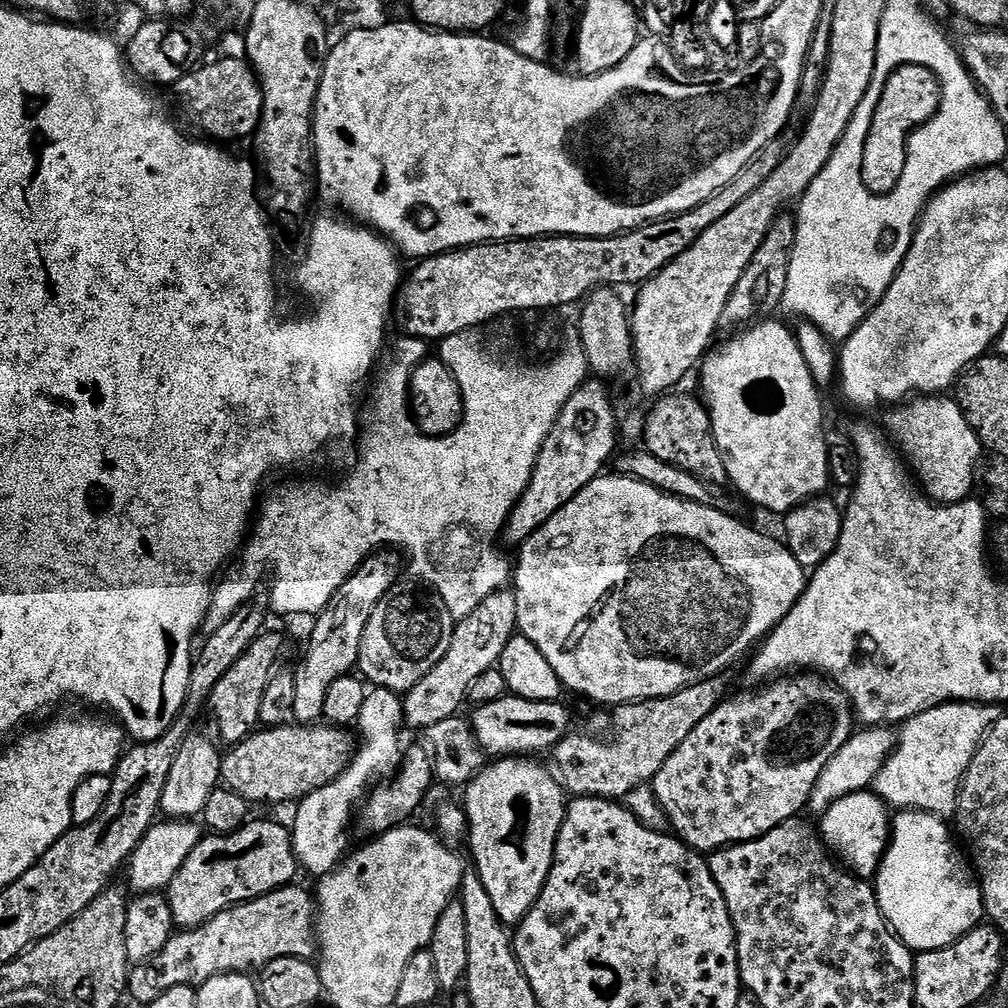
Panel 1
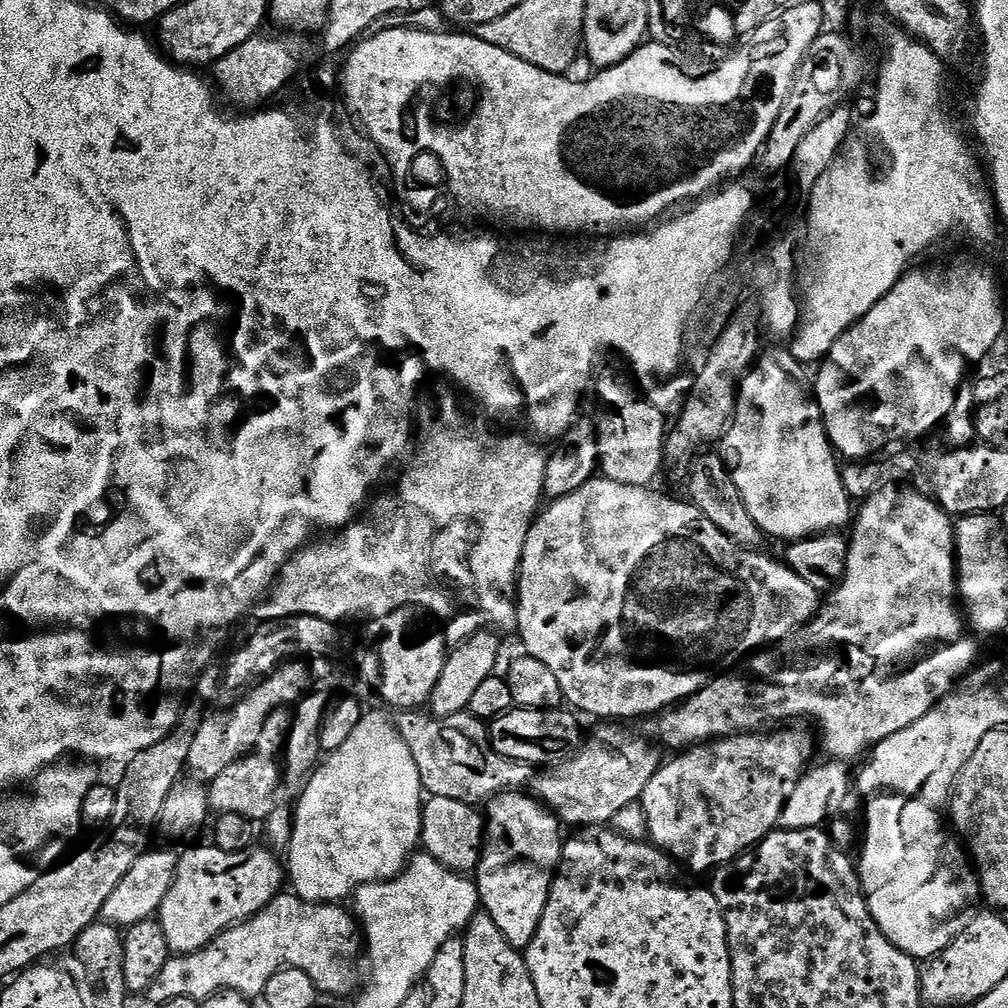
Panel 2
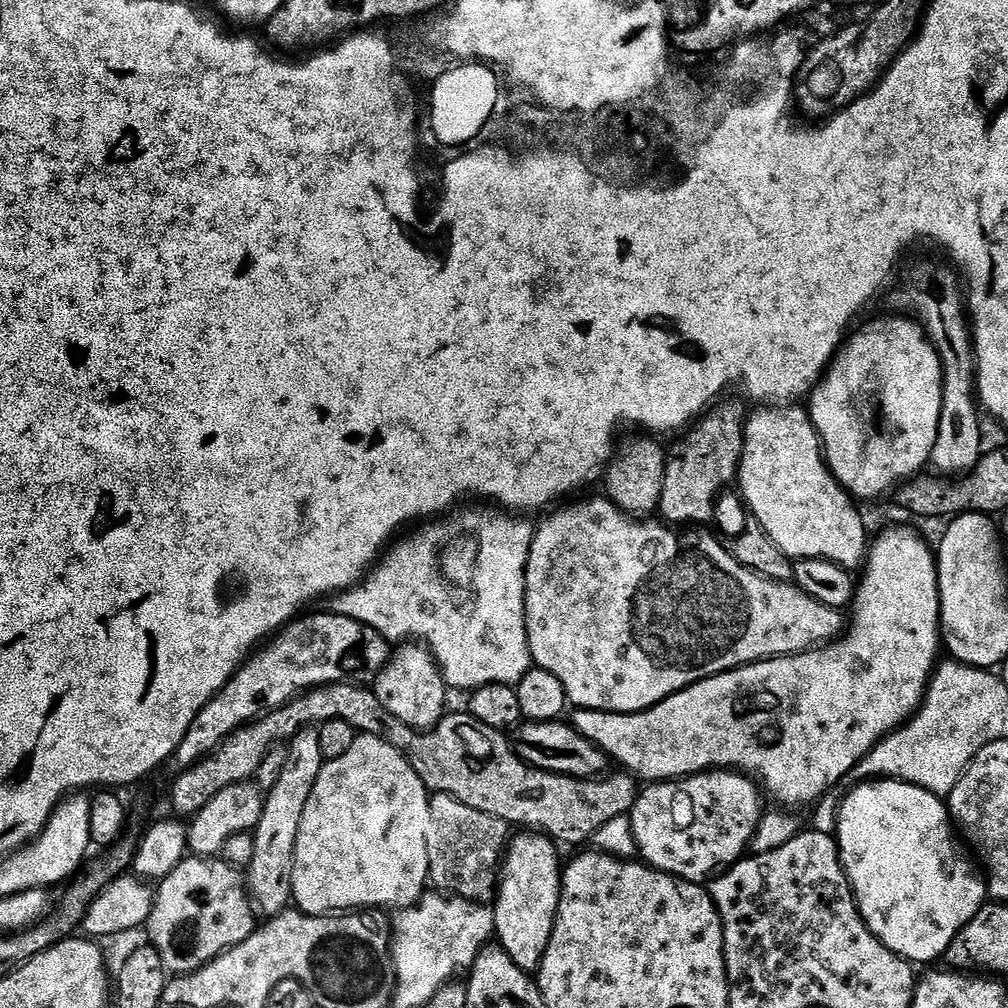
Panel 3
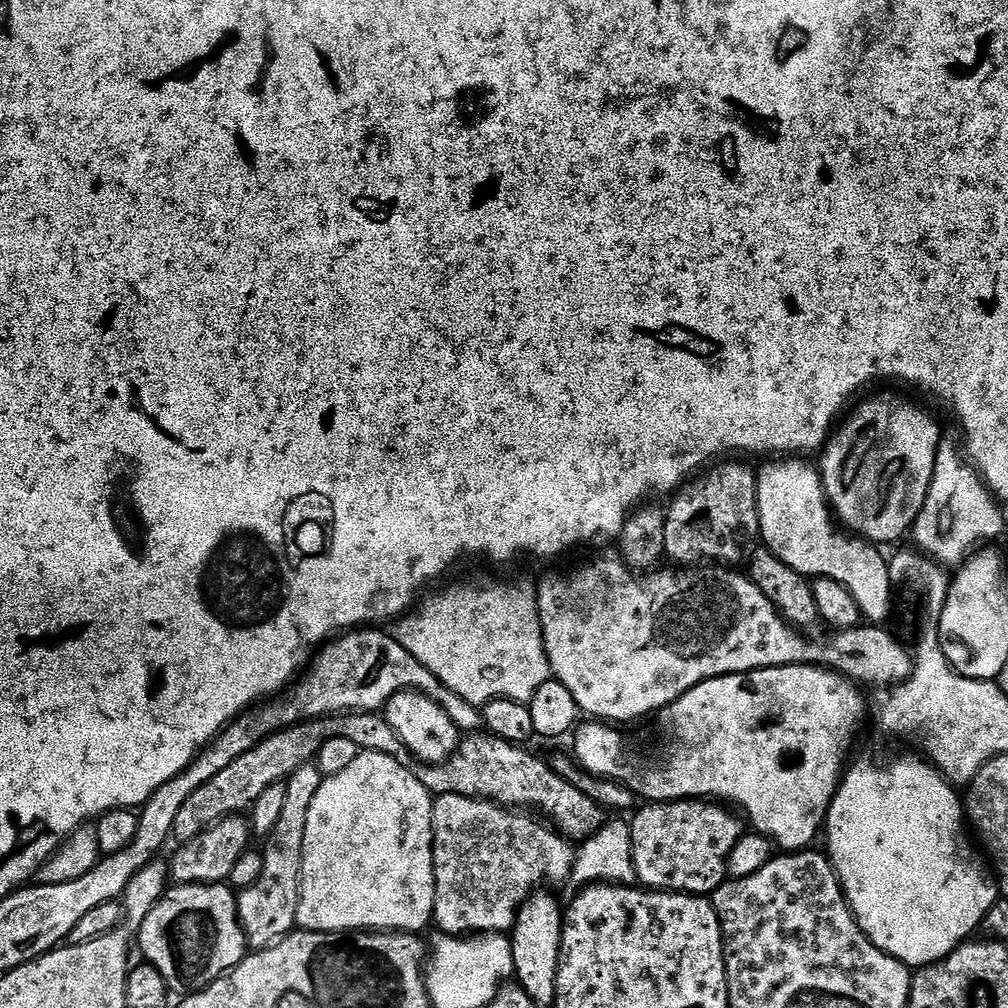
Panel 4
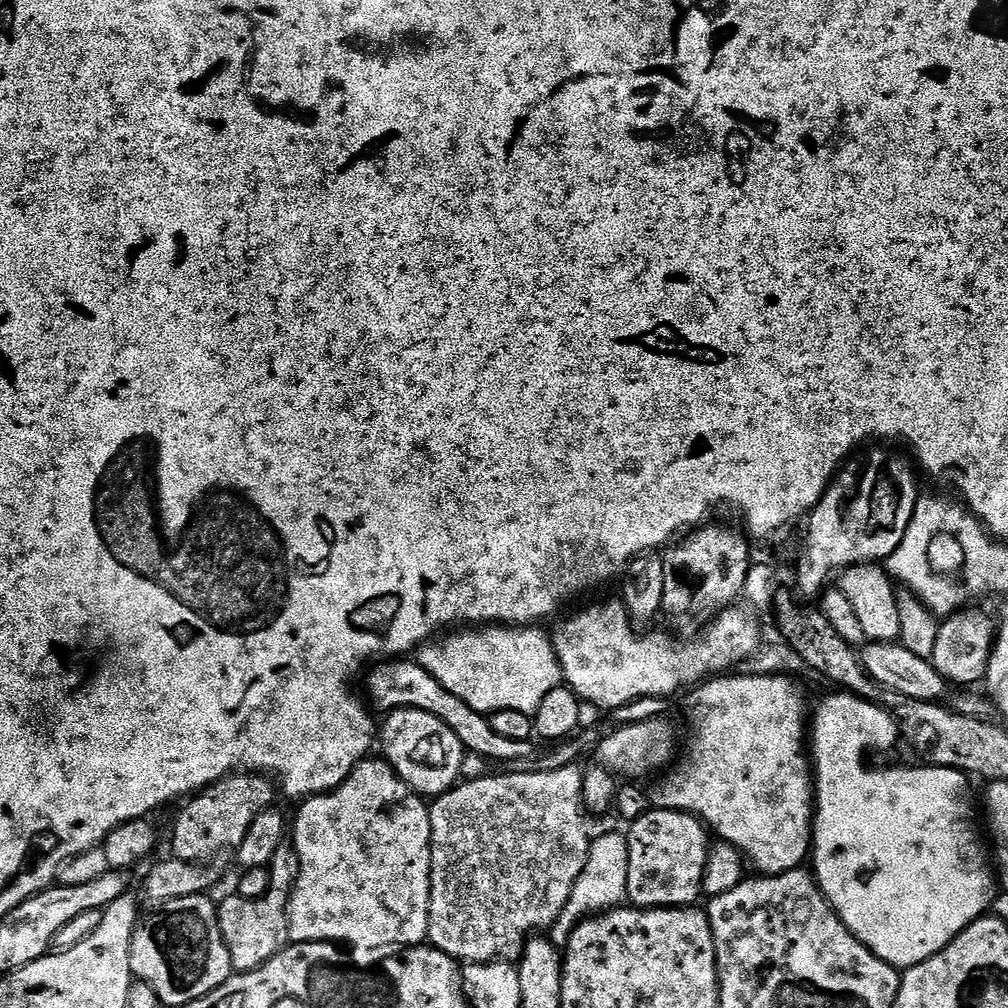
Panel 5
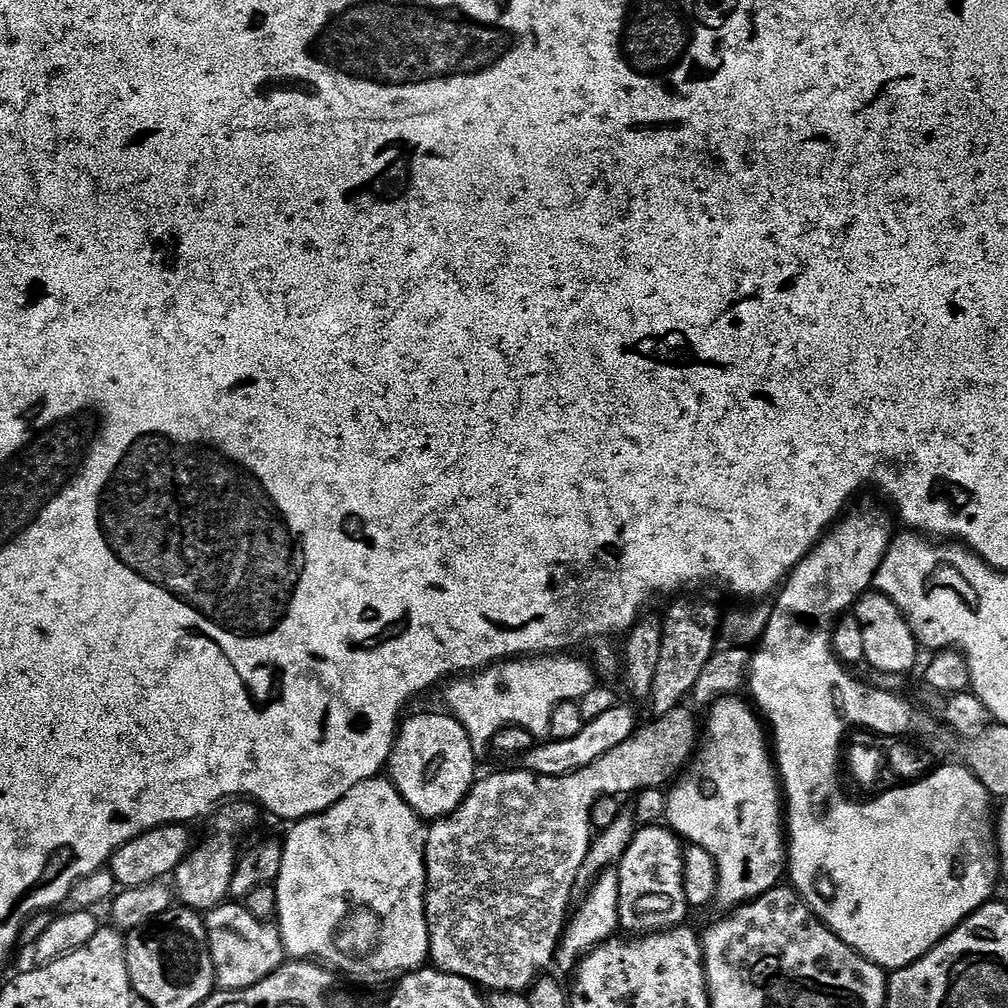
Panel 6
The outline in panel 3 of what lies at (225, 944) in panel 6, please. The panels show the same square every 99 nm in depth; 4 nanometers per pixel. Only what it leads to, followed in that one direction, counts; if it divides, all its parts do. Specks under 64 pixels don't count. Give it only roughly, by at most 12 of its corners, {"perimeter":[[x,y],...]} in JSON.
{"perimeter":[[319,727],[287,741],[252,832],[246,887],[271,918],[294,897],[302,810],[326,763]]}

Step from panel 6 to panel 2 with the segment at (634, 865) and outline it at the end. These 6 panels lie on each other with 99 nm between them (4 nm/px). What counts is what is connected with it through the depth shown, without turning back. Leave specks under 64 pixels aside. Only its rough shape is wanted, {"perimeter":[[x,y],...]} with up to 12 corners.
{"perimeter":[[800,726],[661,763],[647,839],[692,872],[779,825],[818,752]]}

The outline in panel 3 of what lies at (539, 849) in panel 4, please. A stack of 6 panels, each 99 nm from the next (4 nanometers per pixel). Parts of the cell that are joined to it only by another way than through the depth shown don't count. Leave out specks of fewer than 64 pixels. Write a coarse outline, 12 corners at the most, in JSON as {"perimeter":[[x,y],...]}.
{"perimeter":[[430,799],[428,875],[441,893],[495,897],[509,825]]}

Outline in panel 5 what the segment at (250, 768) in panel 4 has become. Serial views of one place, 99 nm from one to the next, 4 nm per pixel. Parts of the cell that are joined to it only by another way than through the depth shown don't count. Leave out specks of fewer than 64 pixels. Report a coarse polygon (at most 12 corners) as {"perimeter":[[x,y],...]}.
{"perimeter":[[237,772],[195,793],[171,855],[212,862],[273,807],[267,775]]}

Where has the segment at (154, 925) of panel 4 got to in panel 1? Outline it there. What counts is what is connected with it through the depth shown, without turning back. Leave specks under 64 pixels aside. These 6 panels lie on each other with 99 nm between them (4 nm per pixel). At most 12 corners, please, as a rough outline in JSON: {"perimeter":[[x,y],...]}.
{"perimeter":[[291,831],[205,835],[166,889],[177,929],[289,887]]}

